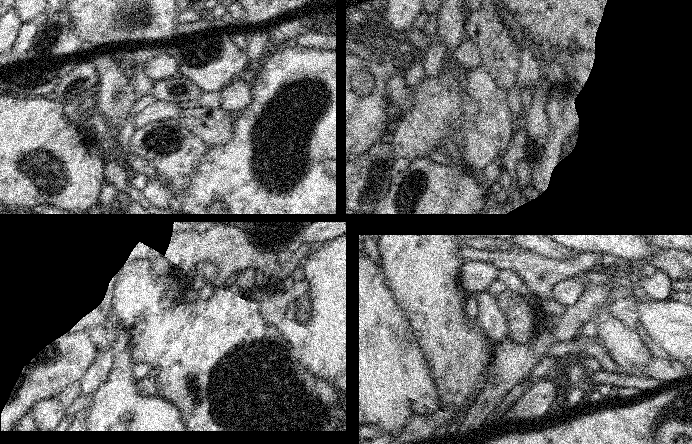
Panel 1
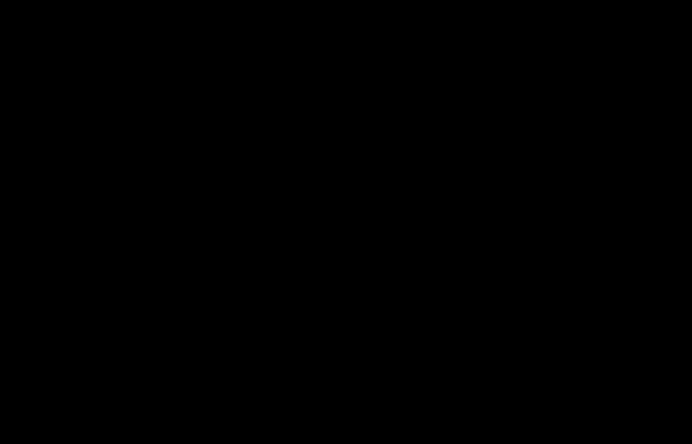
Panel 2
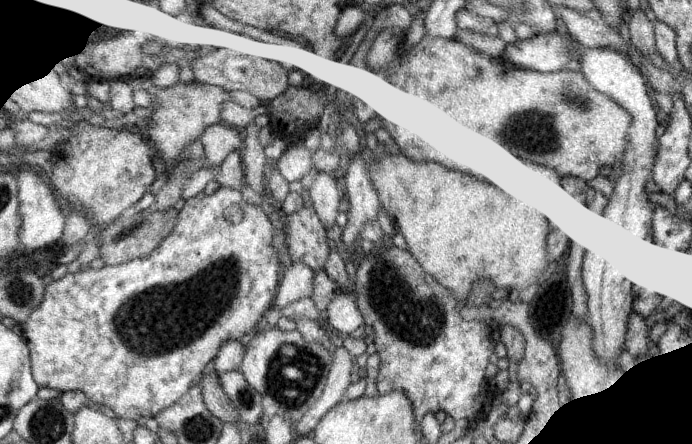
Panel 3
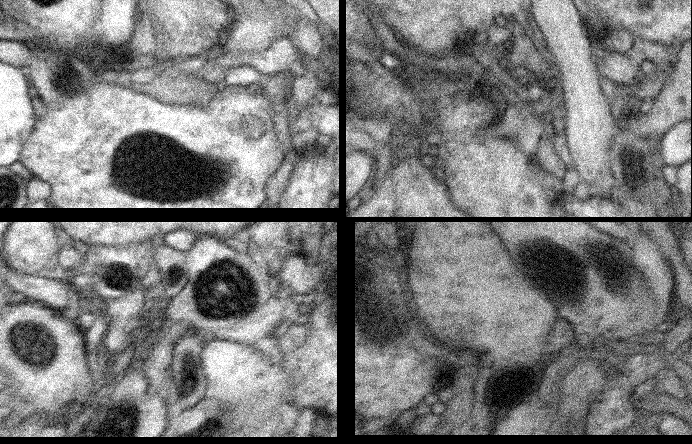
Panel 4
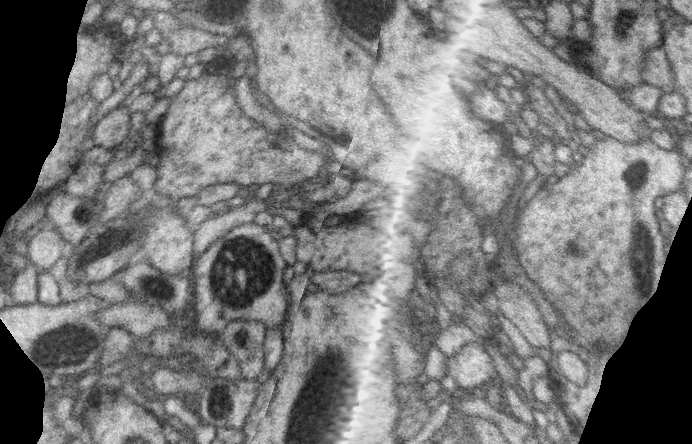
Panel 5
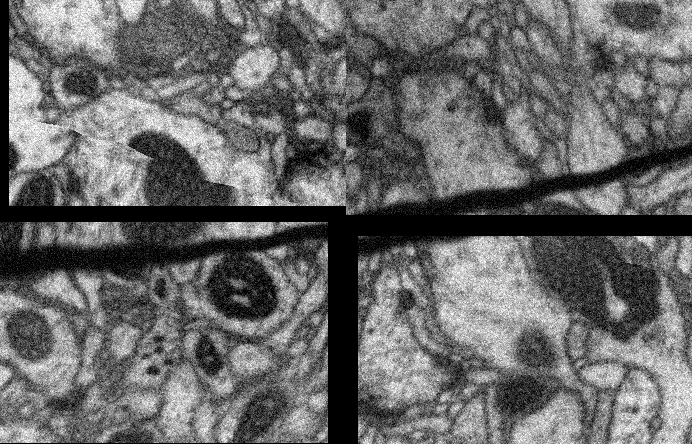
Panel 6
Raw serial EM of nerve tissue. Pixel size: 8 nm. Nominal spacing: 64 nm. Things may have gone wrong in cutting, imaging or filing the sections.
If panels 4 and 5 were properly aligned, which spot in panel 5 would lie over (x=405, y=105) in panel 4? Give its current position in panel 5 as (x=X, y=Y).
(x=460, y=217)

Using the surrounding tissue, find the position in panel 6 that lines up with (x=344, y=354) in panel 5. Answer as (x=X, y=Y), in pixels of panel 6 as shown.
(x=221, y=175)

